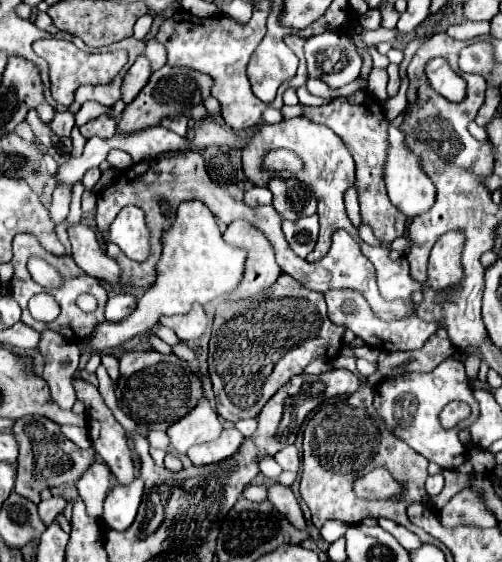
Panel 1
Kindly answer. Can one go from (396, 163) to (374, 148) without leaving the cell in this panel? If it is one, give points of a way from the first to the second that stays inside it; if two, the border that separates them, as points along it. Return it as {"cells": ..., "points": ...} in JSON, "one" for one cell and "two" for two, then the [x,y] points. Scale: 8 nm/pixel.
{"cells":"two","points":[[390,122],[388,128],[390,148],[388,149],[387,163],[384,167],[384,179],[391,204],[398,208],[399,212],[402,212],[409,220]]}

